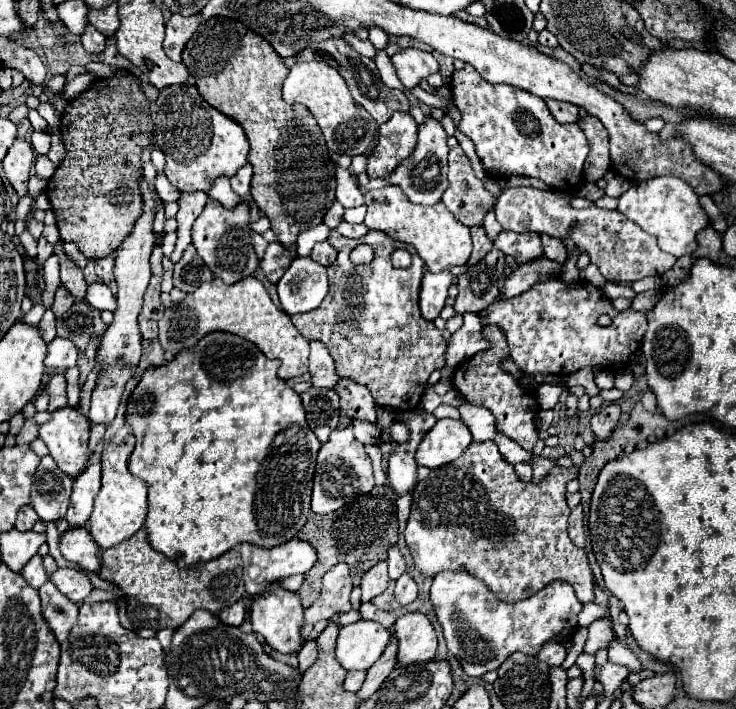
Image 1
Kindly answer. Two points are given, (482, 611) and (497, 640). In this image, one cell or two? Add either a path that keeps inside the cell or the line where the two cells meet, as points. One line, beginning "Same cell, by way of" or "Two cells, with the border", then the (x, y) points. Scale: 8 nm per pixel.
Same cell, by way of (483, 628)

